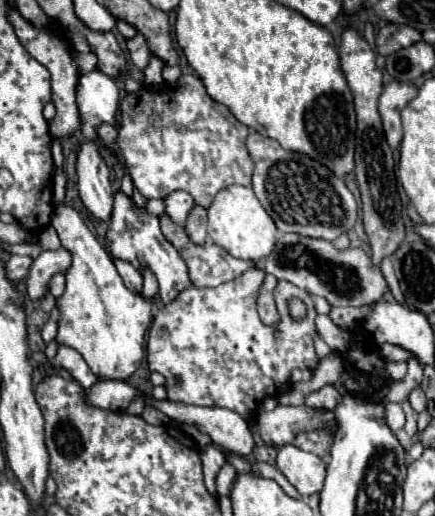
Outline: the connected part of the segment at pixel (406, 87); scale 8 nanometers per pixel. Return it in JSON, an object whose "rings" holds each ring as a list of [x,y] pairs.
{"rings":[[[391,81],[383,87],[383,93],[379,97],[379,115],[383,119],[383,129],[387,143],[391,147],[397,147],[403,137],[401,129],[401,111],[403,107],[417,95],[417,87],[401,81]]]}

